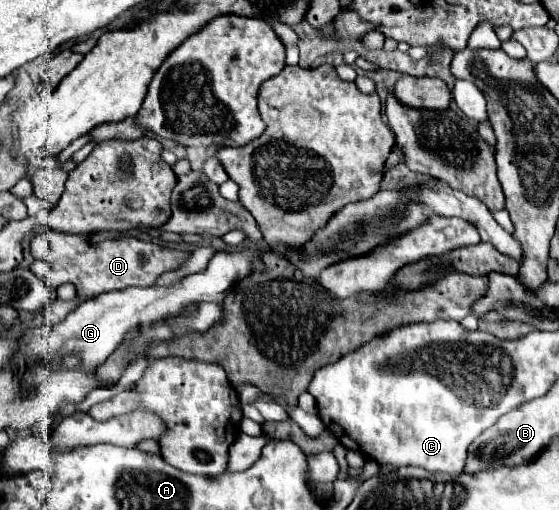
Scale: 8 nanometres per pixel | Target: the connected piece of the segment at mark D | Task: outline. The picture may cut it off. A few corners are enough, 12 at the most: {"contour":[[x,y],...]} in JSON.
{"contour":[[46,229],[32,255],[84,297],[150,287],[188,257],[136,237],[94,247]]}

